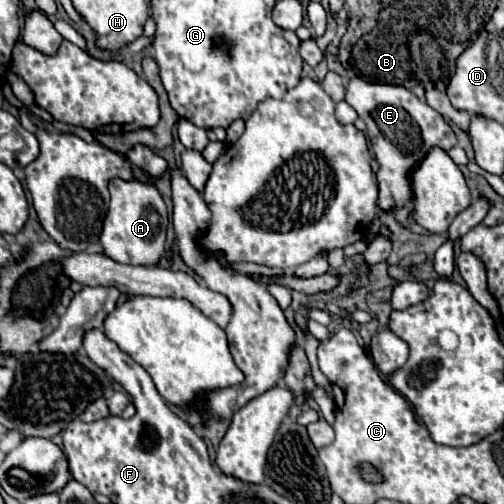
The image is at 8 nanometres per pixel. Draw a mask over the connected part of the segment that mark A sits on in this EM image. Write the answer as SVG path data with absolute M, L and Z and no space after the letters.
M111 179L109 181L111 203L103 219L101 245L103 253L119 263L131 265L157 265L165 253L165 229L167 229L167 205L151 181L139 179Z

